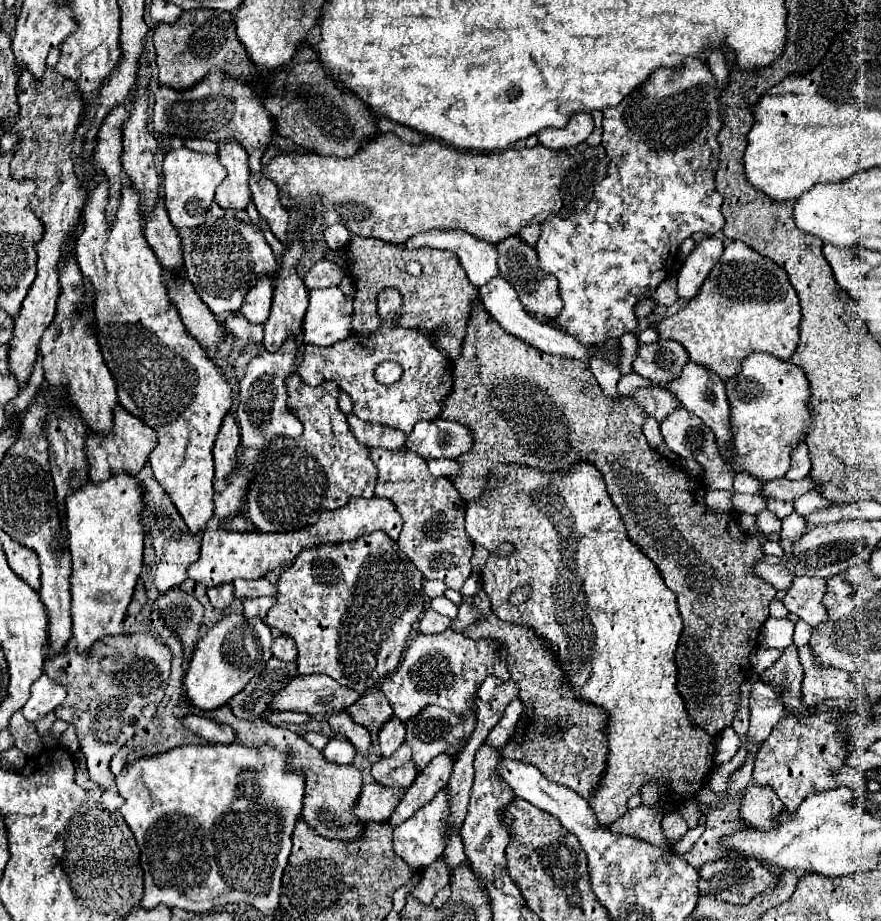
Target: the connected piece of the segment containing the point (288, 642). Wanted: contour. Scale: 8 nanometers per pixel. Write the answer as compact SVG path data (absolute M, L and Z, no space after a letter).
M278 635L272 641L272 655L284 661L296 661L296 643L288 635Z

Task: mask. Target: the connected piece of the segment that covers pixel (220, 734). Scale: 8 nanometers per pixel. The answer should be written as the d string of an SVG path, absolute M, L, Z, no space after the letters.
M186 715L182 719L182 725L184 725L184 729L188 729L190 733L200 735L208 743L228 745L228 743L234 743L235 741L234 729L230 725L218 723L214 719L206 719L206 717L200 717L200 715Z

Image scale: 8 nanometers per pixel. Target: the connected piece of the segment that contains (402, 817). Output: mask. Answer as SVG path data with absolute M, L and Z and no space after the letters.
M438 755L436 759L432 759L432 763L428 763L424 767L424 771L416 777L414 785L408 787L408 791L402 797L400 805L390 815L388 821L392 823L392 827L396 827L402 821L406 821L408 817L412 817L442 787L446 787L448 785L448 779L452 775L452 767L454 767L454 761L452 761L450 755Z

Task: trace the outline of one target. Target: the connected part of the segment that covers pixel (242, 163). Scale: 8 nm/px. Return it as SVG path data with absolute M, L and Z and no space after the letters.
M220 143L218 159L226 167L228 177L216 189L216 203L222 209L246 209L252 201L248 187L248 153L240 143Z

